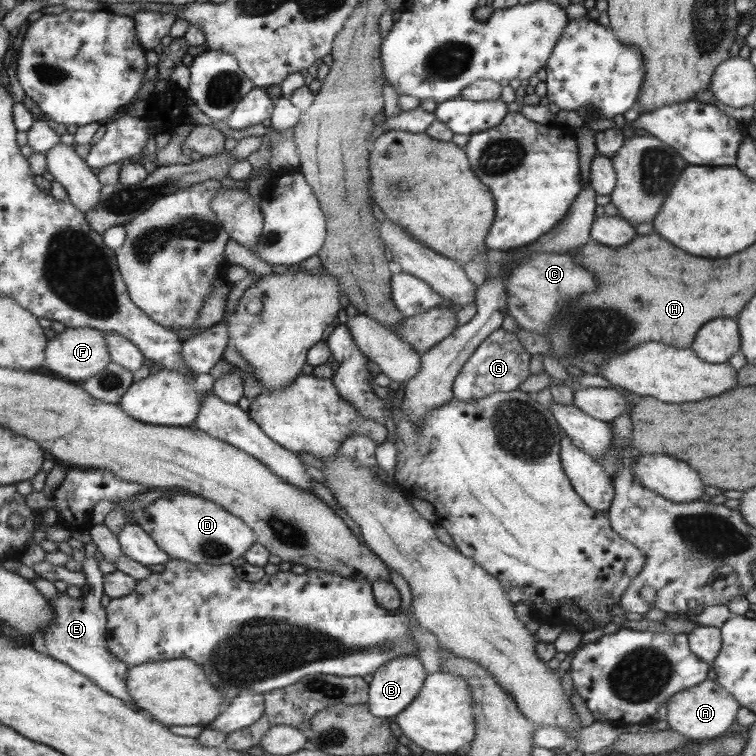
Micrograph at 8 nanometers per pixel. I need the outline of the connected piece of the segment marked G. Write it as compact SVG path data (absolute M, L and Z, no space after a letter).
M502 326L487 336L474 351L474 354L462 365L458 376L452 386L453 396L464 401L472 401L484 398L494 392L508 392L520 389L520 384L530 376L531 354L524 349L515 333L508 332Z

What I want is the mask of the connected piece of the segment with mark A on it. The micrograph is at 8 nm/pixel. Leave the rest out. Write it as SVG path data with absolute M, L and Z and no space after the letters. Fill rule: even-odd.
M706 679L700 685L683 690L666 701L668 728L687 736L696 743L724 737L732 728L740 710L738 701L717 680Z

